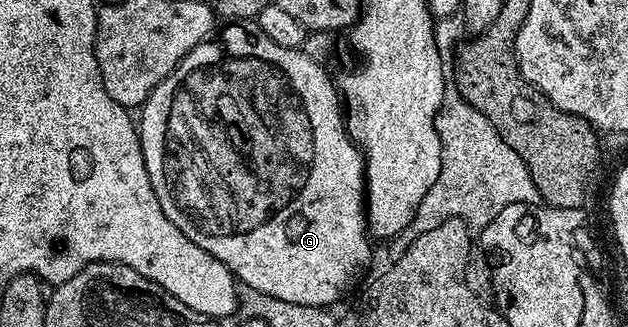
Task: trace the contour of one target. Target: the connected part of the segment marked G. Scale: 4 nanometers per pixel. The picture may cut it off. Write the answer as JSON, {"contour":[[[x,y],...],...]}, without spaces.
{"contour":[[[228,24],[223,28],[225,30],[221,29],[211,40],[199,42],[181,60],[178,68],[174,68],[174,72],[166,76],[158,88],[154,88],[139,111],[140,147],[150,184],[168,219],[186,237],[194,240],[198,248],[222,260],[237,283],[250,285],[267,296],[289,301],[290,304],[332,308],[339,298],[346,297],[356,285],[359,287],[365,281],[364,273],[372,258],[372,250],[368,247],[370,231],[366,225],[364,155],[348,133],[342,95],[334,78],[332,82],[331,76],[324,71],[325,67],[306,56],[303,49],[282,48],[282,44],[274,44],[274,40],[267,38],[262,31],[244,24]]]}

